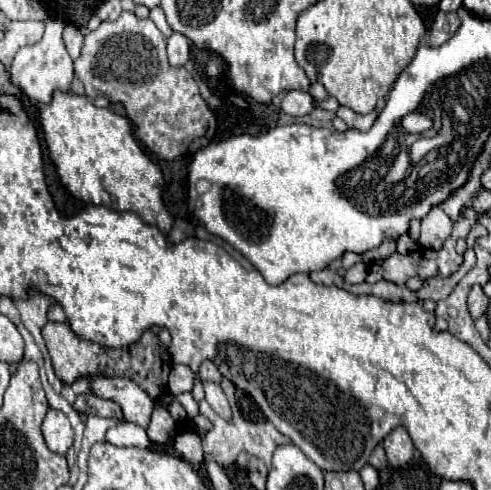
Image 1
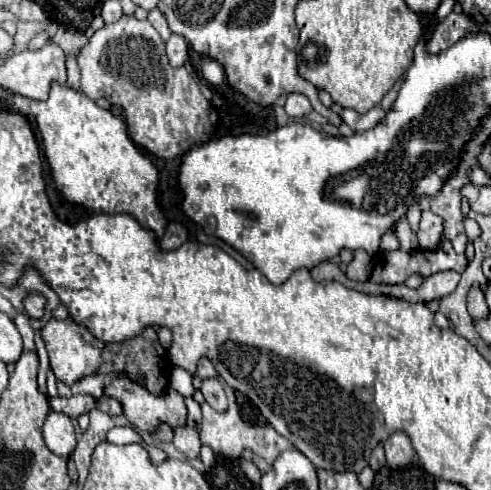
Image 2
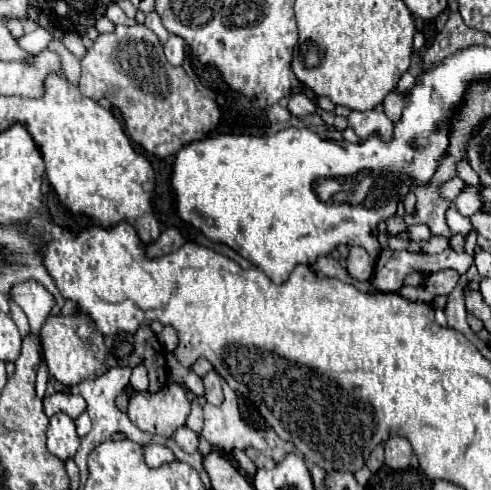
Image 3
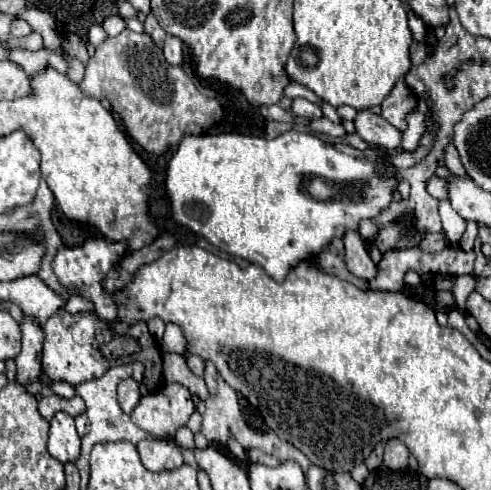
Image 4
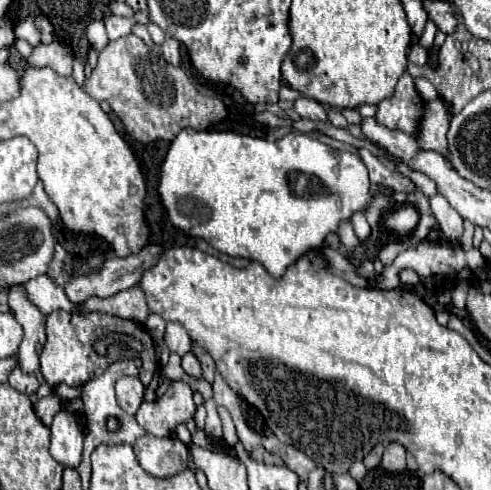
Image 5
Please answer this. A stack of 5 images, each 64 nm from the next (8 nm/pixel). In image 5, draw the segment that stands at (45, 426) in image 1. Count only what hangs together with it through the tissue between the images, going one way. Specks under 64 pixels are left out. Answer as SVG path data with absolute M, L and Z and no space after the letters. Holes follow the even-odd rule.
M60 410L50 426L50 454L62 466L78 468L82 458L82 432L78 430L76 416Z

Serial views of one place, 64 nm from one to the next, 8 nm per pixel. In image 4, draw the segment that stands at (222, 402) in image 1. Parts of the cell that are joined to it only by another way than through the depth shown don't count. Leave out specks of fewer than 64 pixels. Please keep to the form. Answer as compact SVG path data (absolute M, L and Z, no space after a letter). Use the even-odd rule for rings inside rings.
M206 362L204 380L206 380L206 386L208 386L208 392L210 392L210 396L214 396L214 394L216 394L216 388L218 388L218 384L216 384L216 376L218 376L218 372L216 372L216 366L214 366L212 362Z

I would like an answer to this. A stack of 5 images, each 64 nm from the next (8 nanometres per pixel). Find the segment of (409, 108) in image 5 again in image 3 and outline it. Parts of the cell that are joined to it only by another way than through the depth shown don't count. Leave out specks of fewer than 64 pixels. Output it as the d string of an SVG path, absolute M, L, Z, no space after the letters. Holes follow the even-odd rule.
M390 92L390 94L384 98L384 112L386 112L386 116L388 116L392 122L400 120L400 112L402 112L402 94Z

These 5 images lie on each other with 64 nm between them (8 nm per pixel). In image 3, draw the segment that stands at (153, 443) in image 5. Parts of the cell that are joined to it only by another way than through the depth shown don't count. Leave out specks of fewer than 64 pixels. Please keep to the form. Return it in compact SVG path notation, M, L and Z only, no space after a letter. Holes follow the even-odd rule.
M146 444L144 446L144 458L146 458L146 464L150 468L158 468L162 464L168 464L174 460L174 454L164 448L162 444Z

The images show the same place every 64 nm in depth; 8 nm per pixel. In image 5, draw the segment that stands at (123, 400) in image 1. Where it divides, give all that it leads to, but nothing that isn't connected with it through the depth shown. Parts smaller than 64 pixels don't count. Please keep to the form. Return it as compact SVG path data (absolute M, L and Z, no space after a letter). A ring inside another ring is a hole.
M170 382L166 394L154 402L142 402L136 412L136 422L152 436L174 436L178 424L186 424L196 412L192 388L186 382Z

